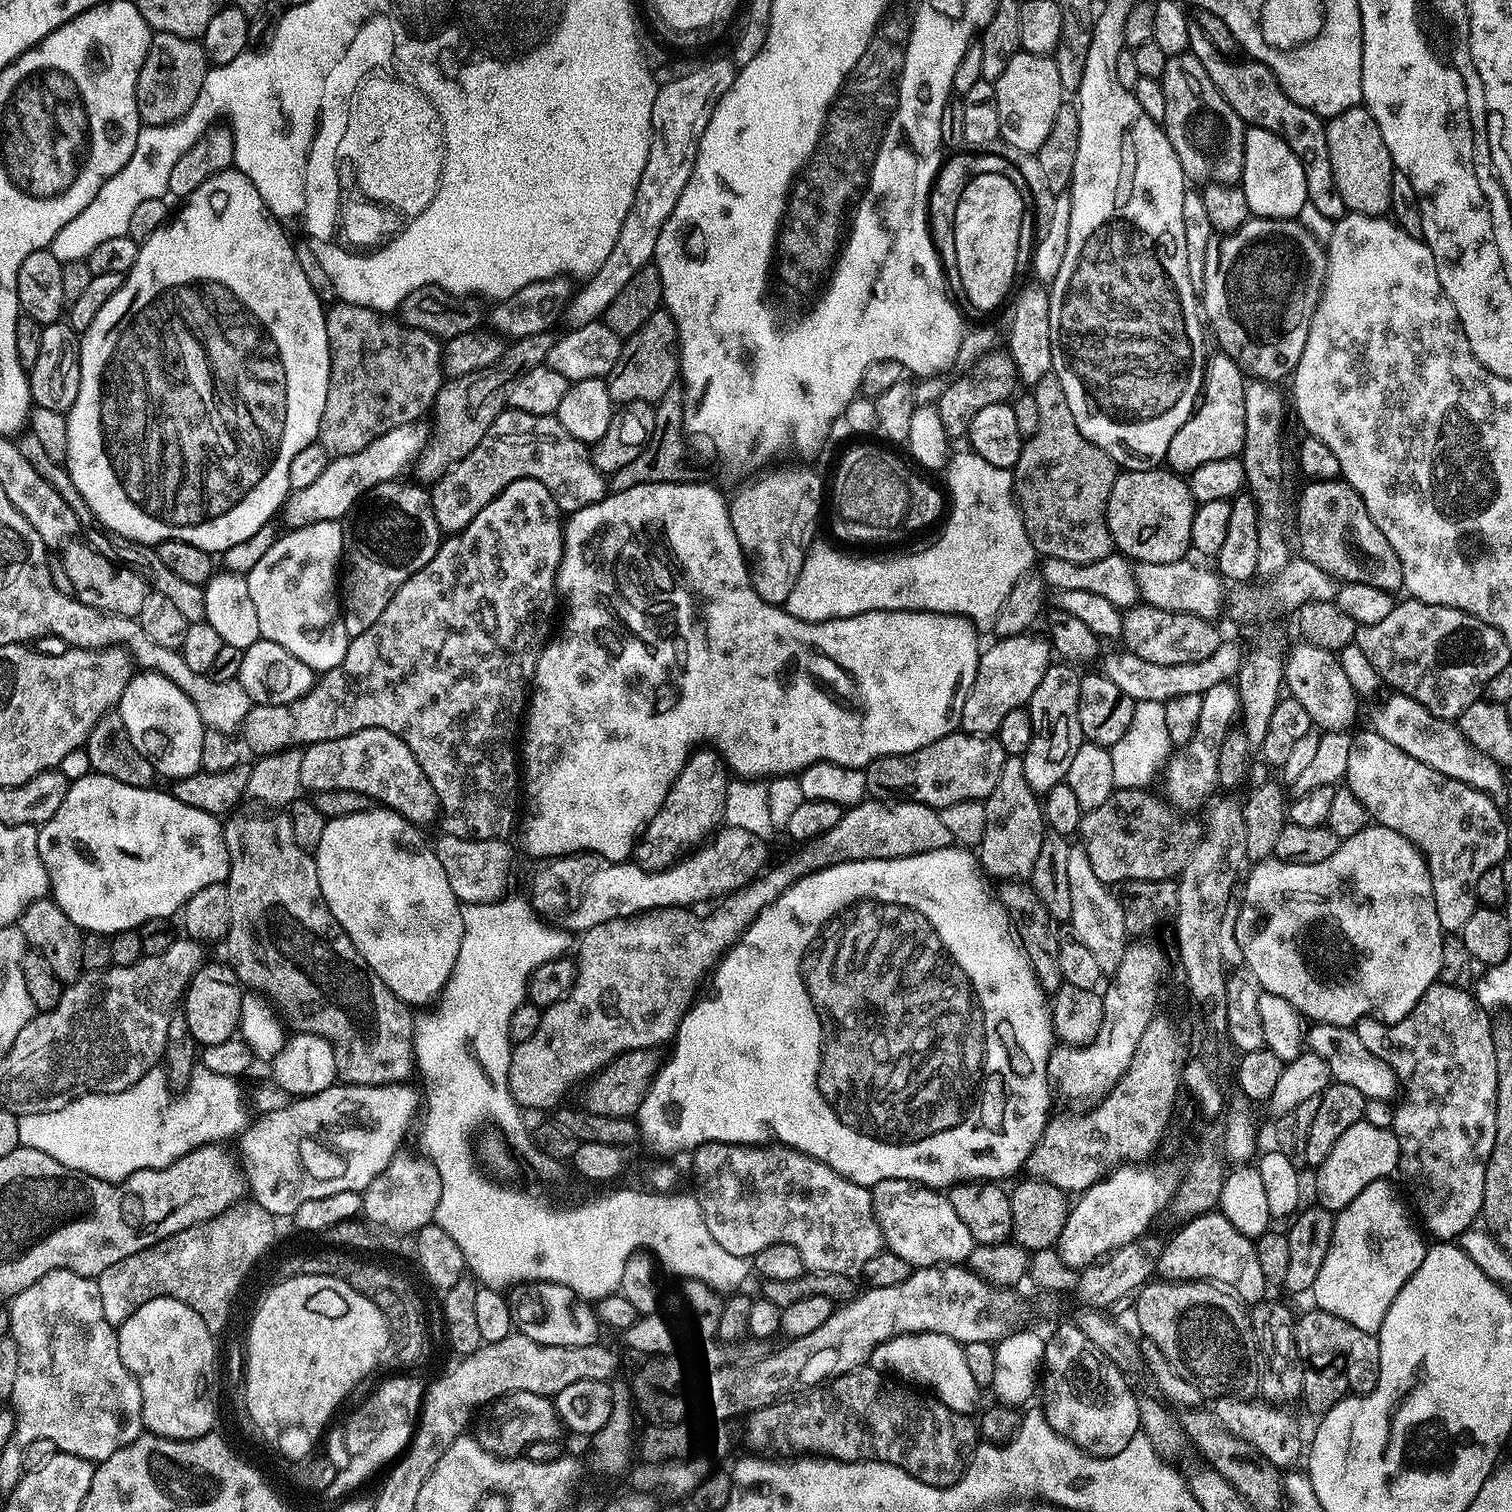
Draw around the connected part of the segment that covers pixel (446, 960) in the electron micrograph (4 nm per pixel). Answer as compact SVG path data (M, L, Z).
M373 806L367 812L328 820L314 849L318 882L322 898L326 906L330 906L330 914L338 918L338 926L346 930L366 966L370 966L370 970L394 990L396 997L409 1006L428 1006L439 997L452 977L464 937L462 904L450 888L435 847L427 844L420 832L423 831L417 825L391 808Z

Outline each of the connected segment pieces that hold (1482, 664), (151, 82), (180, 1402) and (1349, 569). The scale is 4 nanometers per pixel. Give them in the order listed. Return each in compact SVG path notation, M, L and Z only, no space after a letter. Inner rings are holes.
M1404 598L1401 604L1400 601L1393 603L1390 614L1386 614L1386 618L1382 618L1382 622L1374 622L1373 624L1357 627L1356 640L1360 645L1362 654L1366 654L1366 658L1370 658L1370 666L1374 666L1374 670L1378 670L1381 681L1387 687L1389 684L1392 690L1395 690L1399 695L1414 698L1422 707L1430 710L1430 714L1434 714L1443 720L1455 721L1475 700L1481 699L1485 695L1490 678L1494 678L1494 674L1498 674L1498 670L1502 670L1502 666L1506 666L1510 662L1510 650L1506 646L1502 634L1498 630L1494 630L1494 626L1490 626L1486 622L1482 622L1477 616L1471 616L1457 608L1427 604L1421 600L1413 600L1411 598Z
M157 32L150 42L146 62L138 74L136 101L141 125L173 124L194 106L209 70L208 56L200 40L178 38L178 34Z
M169 1296L138 1306L118 1325L118 1354L142 1390L144 1428L151 1435L193 1440L207 1434L205 1428L212 1418L210 1402L204 1396L212 1356L207 1329L190 1306Z
M1343 479L1314 480L1305 485L1296 504L1296 532L1300 535L1303 559L1314 562L1333 581L1362 582L1366 586L1378 586L1378 590L1399 593L1404 587L1402 562L1398 562L1394 546L1386 542L1386 534L1366 514L1359 494Z

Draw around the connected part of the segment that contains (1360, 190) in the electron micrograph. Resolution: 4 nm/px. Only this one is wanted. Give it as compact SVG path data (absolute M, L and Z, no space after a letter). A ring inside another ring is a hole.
M1357 106L1342 110L1326 124L1326 146L1330 146L1330 170L1334 170L1336 192L1342 194L1342 202L1348 212L1367 216L1384 216L1391 209L1392 159L1386 142L1382 142L1382 130L1368 109Z

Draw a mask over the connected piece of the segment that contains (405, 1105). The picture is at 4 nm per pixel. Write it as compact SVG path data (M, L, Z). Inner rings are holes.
M337 1082L313 1096L293 1099L292 1103L280 1110L257 1115L257 1120L253 1124L251 1121L238 1137L247 1191L273 1218L291 1218L302 1202L326 1198L326 1194L363 1193L401 1151L403 1144L400 1143L416 1116L418 1092L412 1086L408 1082L379 1086Z

